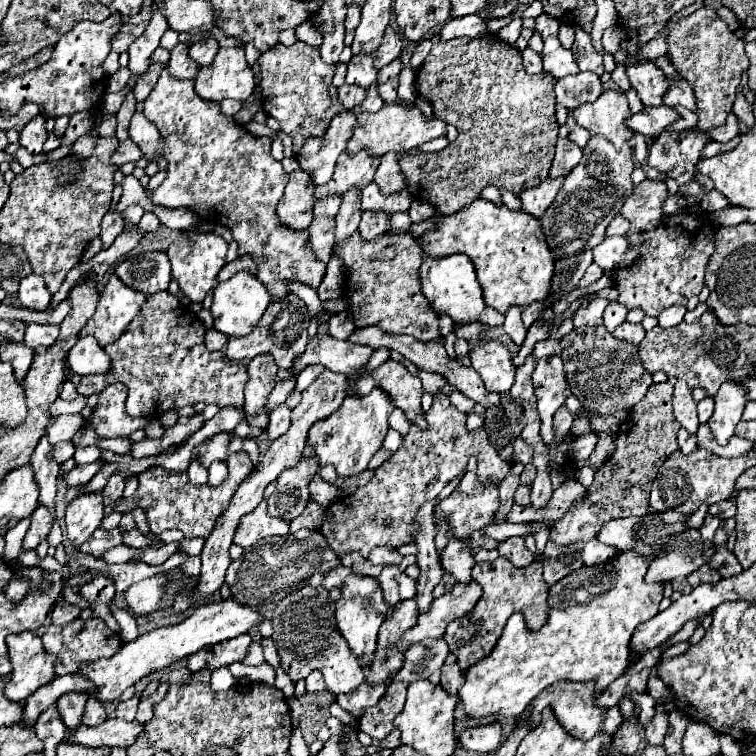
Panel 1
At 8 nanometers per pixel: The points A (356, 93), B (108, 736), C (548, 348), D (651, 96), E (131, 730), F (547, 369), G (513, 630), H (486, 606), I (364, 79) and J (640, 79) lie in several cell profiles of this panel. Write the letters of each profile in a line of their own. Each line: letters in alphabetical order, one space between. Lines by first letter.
A
B E
C
D J
F
G
H
I

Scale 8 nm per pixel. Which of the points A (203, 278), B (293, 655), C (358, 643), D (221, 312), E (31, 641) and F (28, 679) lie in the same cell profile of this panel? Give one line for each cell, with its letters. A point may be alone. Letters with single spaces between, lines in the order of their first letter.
A
B
C
D
E F

